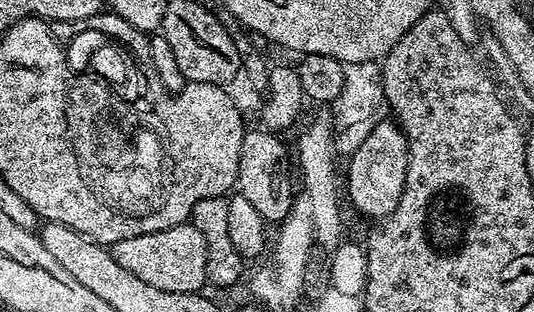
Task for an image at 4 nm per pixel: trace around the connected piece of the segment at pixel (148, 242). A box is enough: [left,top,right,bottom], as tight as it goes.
[111,224,207,294]

